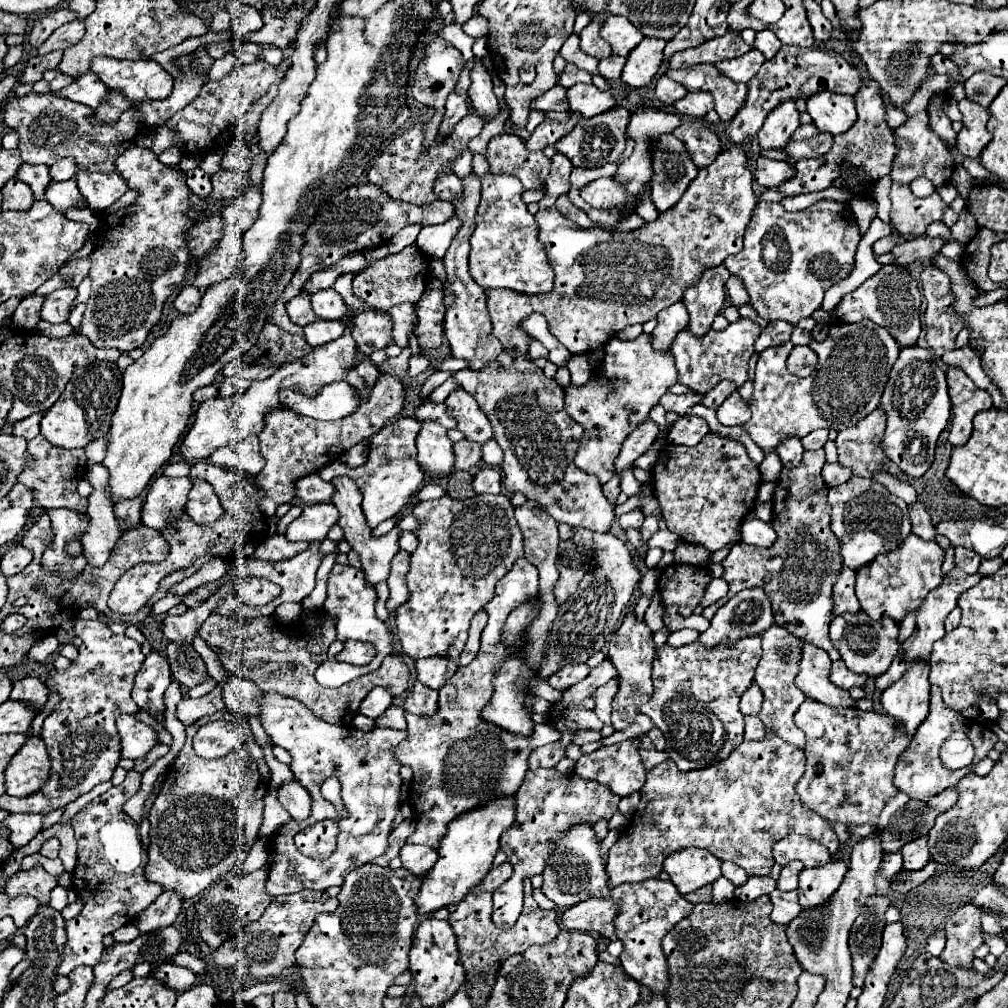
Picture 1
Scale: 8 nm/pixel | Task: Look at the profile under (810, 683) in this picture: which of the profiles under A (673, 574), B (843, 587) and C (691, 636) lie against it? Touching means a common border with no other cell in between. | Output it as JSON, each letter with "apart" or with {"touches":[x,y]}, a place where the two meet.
{"A":"apart","B":"apart","C":"apart"}

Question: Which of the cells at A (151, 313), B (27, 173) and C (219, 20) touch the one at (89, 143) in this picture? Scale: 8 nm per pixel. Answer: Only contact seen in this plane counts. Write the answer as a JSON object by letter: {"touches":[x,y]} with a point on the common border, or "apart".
{"A":{"touches":[118,169]},"B":{"touches":[36,164]},"C":"apart"}

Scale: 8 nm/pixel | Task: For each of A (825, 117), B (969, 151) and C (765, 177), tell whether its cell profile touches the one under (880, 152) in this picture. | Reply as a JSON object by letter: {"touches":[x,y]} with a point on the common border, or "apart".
{"A":{"touches":[855,120]},"B":"apart","C":{"touches":[789,179]}}

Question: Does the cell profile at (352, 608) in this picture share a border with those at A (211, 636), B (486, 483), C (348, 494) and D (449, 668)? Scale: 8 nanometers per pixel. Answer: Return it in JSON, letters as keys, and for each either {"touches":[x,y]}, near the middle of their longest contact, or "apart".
{"A":{"touches":[333,621]},"B":"apart","C":{"touches":[365,580]},"D":"apart"}

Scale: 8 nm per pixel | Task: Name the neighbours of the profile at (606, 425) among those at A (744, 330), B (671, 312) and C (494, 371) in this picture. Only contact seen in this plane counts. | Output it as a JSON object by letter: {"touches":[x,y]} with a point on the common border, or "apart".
{"A":{"touches":[674,365]},"B":{"touches":[656,349]},"C":{"touches":[579,440]}}

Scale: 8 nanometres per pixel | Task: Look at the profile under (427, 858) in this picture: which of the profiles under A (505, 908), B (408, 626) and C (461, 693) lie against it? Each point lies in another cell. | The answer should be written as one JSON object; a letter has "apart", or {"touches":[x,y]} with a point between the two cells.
{"A":"apart","B":"apart","C":{"touches":[423,844]}}

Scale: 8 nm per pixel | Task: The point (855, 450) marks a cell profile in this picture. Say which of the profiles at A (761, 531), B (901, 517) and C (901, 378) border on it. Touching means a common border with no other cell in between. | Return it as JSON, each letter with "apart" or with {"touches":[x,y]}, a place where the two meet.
{"A":"apart","B":{"touches":[861,476]},"C":{"touches":[883,433]}}

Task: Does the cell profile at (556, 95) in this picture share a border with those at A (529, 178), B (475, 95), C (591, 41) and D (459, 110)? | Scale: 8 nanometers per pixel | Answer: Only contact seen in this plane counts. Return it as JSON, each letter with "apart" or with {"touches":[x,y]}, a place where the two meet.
{"A":"apart","B":"apart","C":"apart","D":"apart"}

